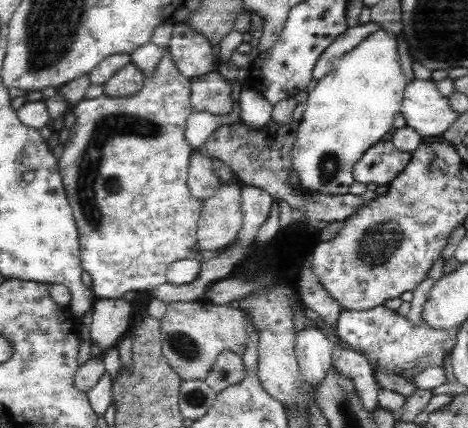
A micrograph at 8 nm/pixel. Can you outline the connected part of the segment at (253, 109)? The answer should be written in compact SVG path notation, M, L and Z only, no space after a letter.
M243 89L239 104L240 107L236 110L238 122L249 128L265 128L272 120L272 106L260 92Z

